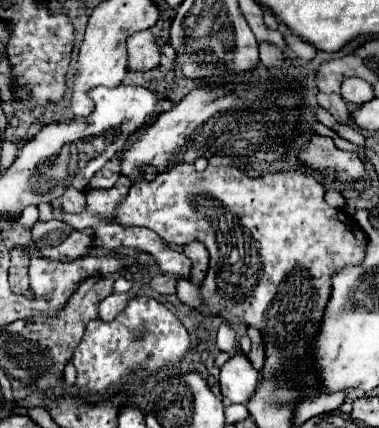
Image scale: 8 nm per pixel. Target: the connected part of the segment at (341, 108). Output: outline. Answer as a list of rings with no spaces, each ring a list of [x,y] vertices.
[[[319,92],[319,94],[317,94],[317,100],[321,102],[321,106],[323,106],[325,110],[329,110],[329,112],[333,114],[333,118],[335,118],[337,122],[349,122],[349,120],[351,120],[351,114],[349,114],[347,104],[345,104],[345,100],[341,98],[341,94],[323,94],[323,92]]]

